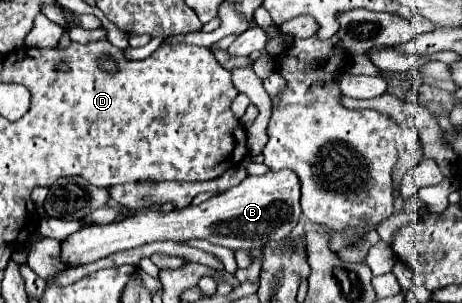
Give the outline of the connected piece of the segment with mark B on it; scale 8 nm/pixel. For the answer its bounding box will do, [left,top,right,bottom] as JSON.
[60,171,300,265]

